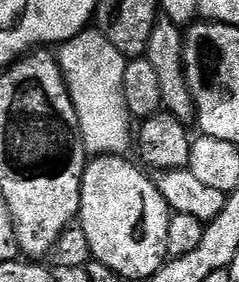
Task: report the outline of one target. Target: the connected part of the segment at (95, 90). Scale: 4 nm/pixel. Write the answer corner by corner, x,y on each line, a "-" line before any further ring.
87,28
74,39
65,41
57,51
57,64
75,107
85,153
90,156
123,155
130,146
130,126
123,112
124,72
128,62
103,31
94,29

